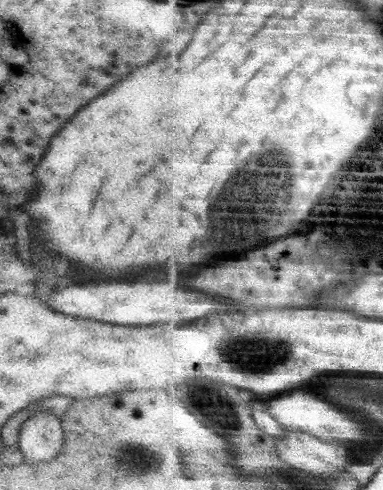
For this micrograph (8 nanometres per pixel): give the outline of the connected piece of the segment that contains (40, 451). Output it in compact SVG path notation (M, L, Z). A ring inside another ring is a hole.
M35 406L30 415L20 427L19 448L26 461L51 461L60 454L64 446L64 429L62 421L42 406Z

